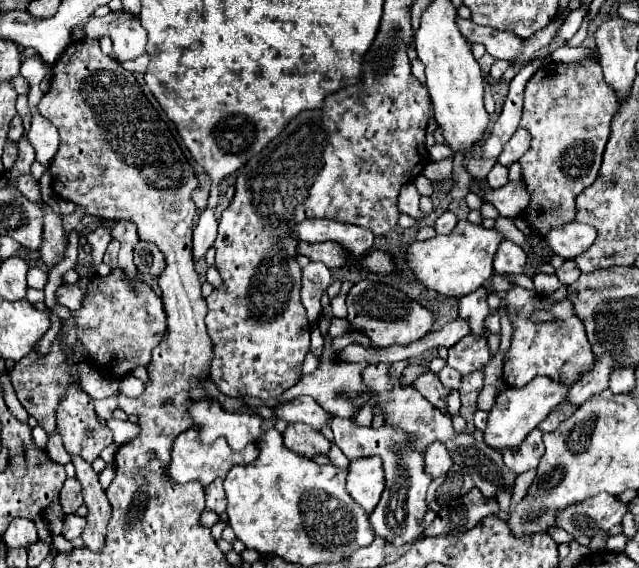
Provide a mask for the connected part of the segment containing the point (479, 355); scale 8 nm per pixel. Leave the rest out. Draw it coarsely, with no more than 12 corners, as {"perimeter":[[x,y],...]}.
{"perimeter":[[466,335],[448,349],[448,365],[460,375],[490,361],[486,337]]}

